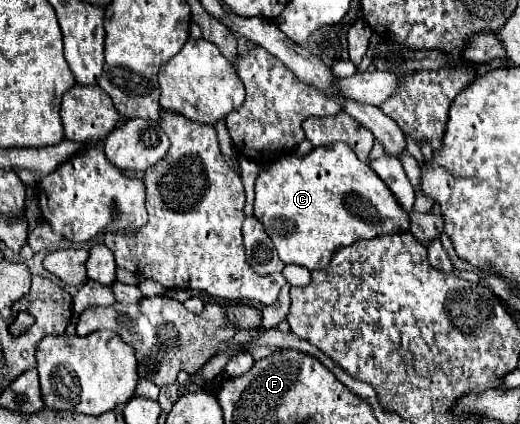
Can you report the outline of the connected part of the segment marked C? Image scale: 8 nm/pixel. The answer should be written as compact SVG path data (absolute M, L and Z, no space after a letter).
M334 143L326 147L314 147L308 155L284 155L272 165L264 167L256 179L256 201L254 215L262 221L266 233L270 235L280 259L286 265L300 265L308 271L324 271L336 249L354 245L362 239L372 239L376 235L388 235L410 229L410 215L400 209L400 203L384 181L362 163L348 145Z

